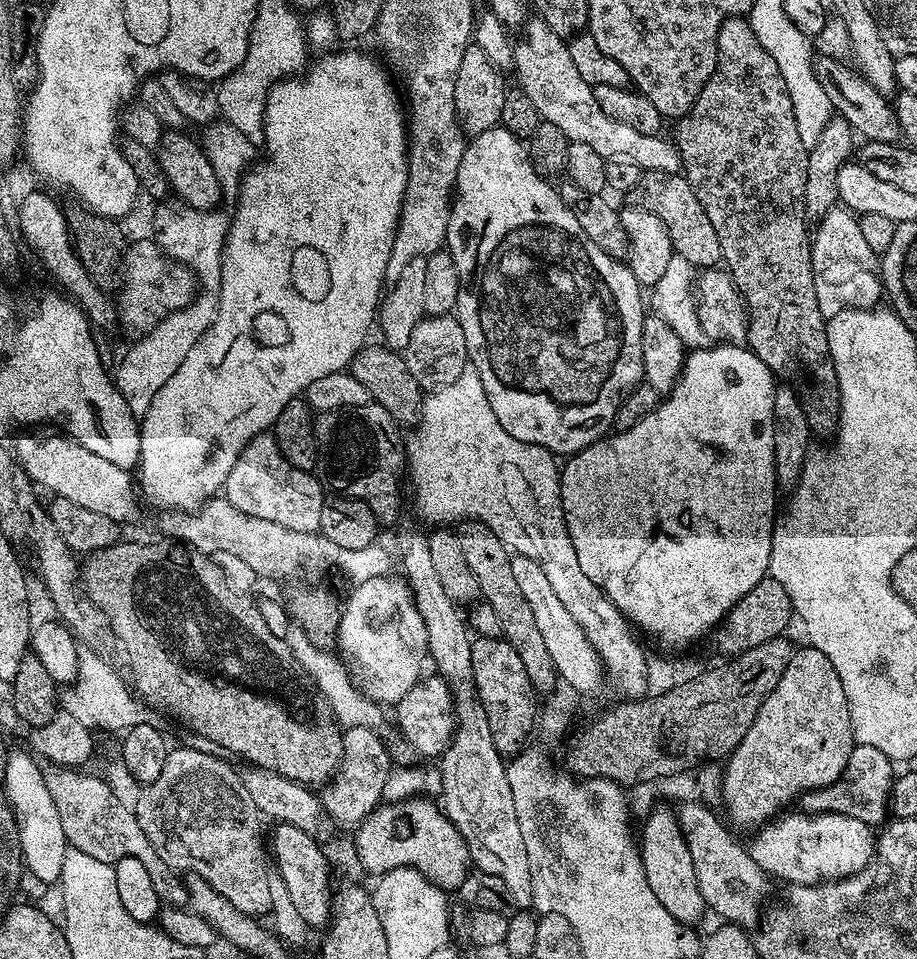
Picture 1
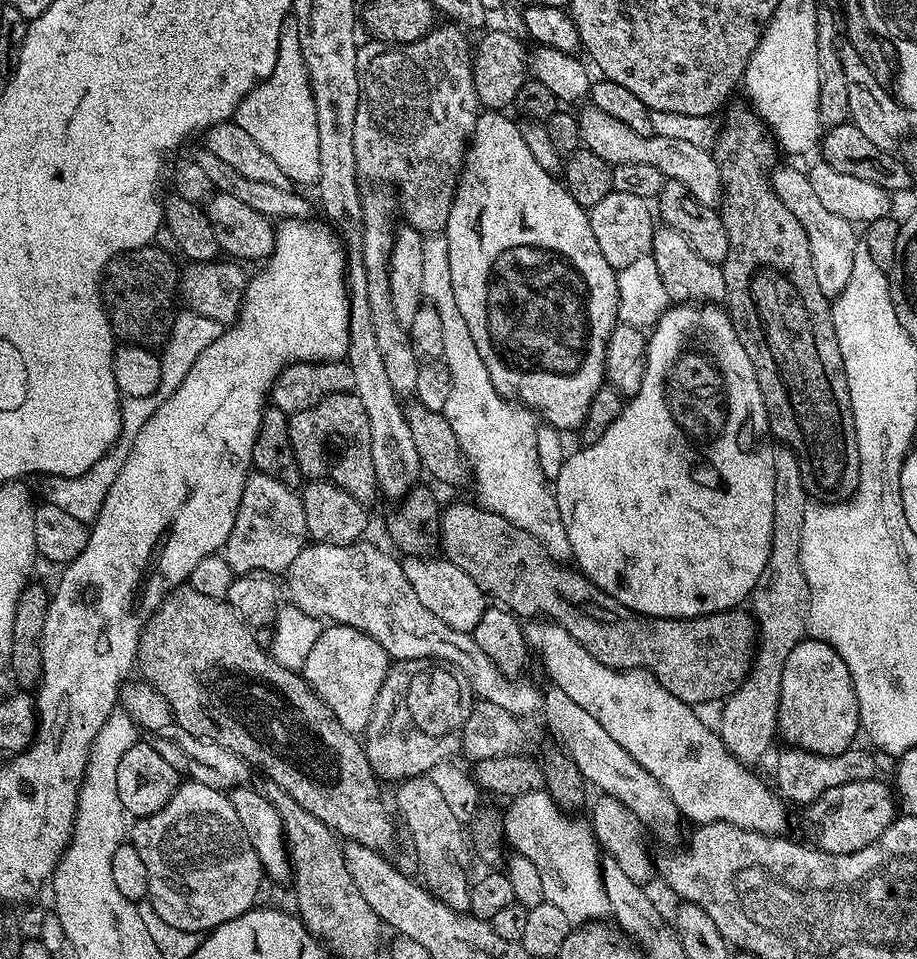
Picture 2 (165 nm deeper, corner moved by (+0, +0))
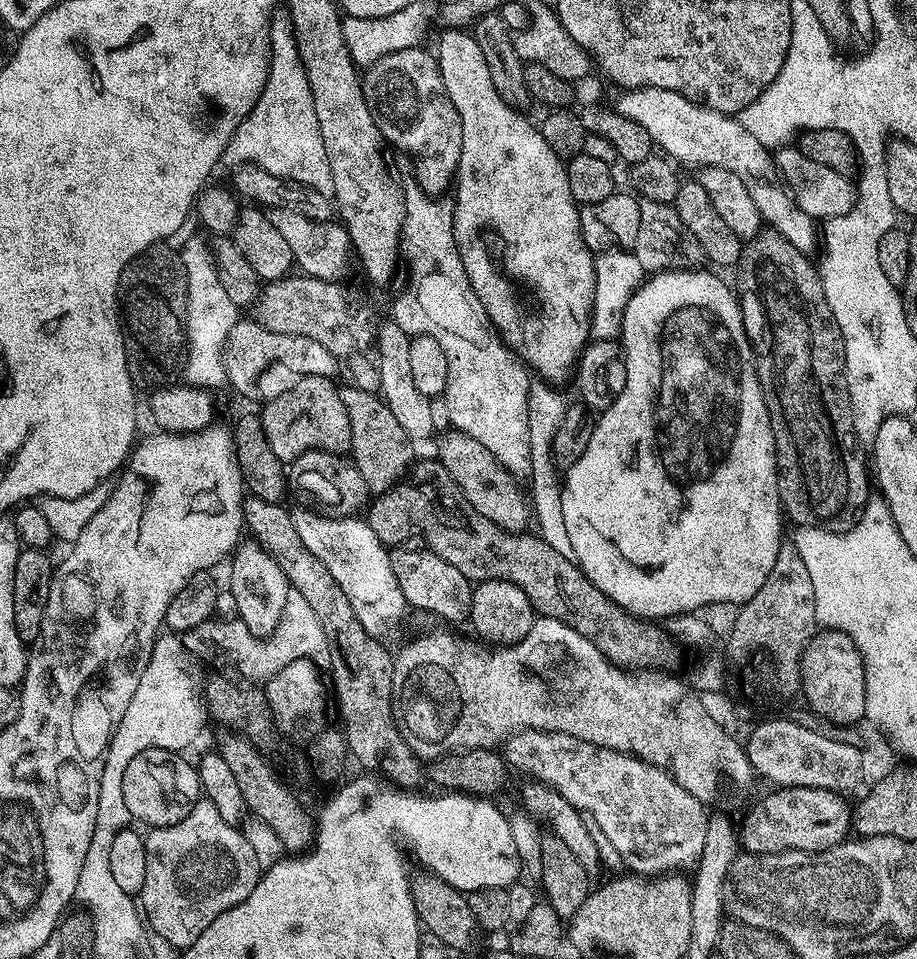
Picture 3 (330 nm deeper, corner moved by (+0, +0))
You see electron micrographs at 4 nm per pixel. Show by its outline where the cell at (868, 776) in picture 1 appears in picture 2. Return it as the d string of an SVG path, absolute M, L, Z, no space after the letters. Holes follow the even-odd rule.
M853 746L837 756L815 756L812 752L806 752L801 748L785 747L783 749L785 752L776 760L775 791L789 805L811 806L816 803L816 799L822 793L834 786L842 786L846 782L873 779L877 775L876 760L871 756L873 753L867 747L865 748Z

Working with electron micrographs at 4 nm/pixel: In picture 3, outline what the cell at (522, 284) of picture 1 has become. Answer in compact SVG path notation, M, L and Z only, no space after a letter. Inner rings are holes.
M444 28L441 33L440 49L435 49L434 55L440 64L446 94L450 102L454 102L454 110L458 110L458 118L462 118L462 154L454 184L456 205L451 205L450 211L454 242L458 246L458 254L462 258L466 278L470 278L470 286L474 294L478 294L478 302L482 302L482 310L486 310L490 322L496 328L496 333L500 335L500 339L509 351L515 353L535 375L537 372L544 380L564 380L567 376L569 379L579 365L580 356L590 340L592 303L596 290L596 261L580 233L580 208L570 194L565 161L560 160L558 154L554 154L554 150L550 150L550 145L547 144L546 138L542 138L539 127L535 123L531 124L524 117L523 111L506 106L506 102L502 102L498 90L494 90L494 82L490 78L490 66L486 66L486 57L482 55L482 46L478 46L475 35L471 31L459 28Z

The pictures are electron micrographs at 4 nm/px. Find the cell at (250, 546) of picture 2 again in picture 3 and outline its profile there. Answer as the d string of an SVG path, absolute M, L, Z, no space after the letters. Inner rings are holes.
M252 538L245 539L236 545L236 551L230 557L231 564L232 583L230 583L230 589L237 603L235 615L255 635L265 637L275 629L282 615L286 594L290 589L286 574L275 557Z

